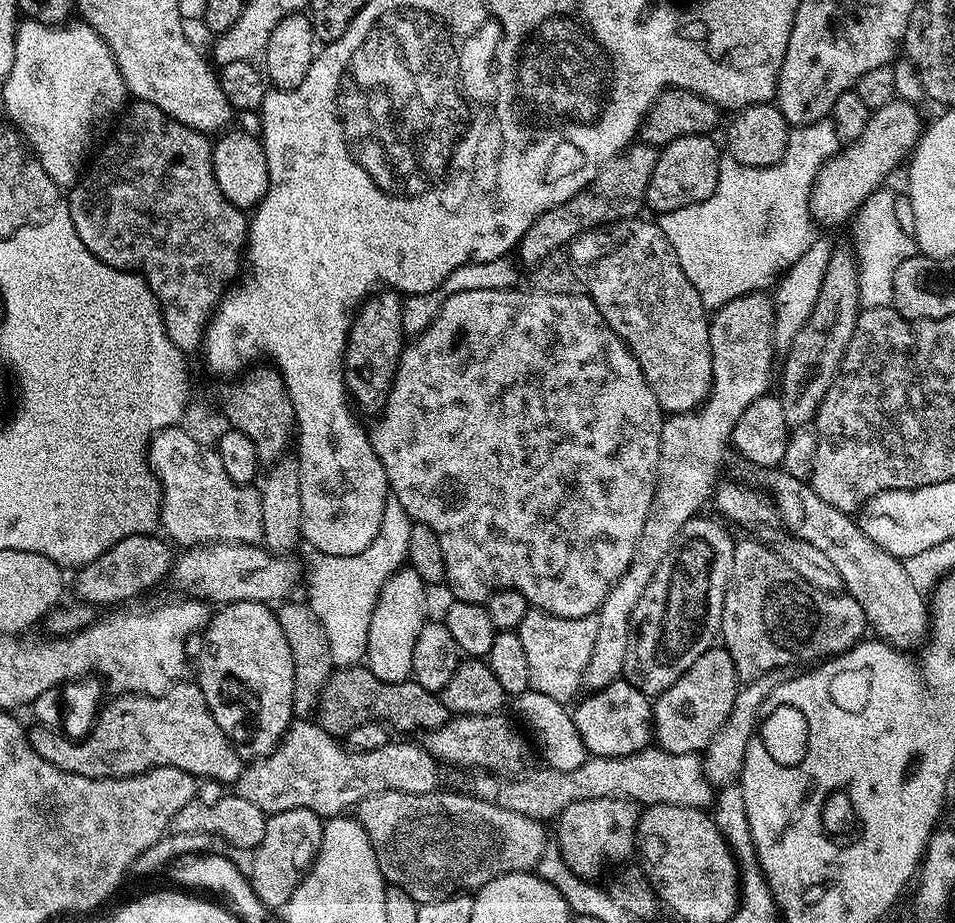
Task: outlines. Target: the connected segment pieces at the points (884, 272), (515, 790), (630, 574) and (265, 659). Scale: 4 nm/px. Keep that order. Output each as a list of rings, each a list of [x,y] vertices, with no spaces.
[[[881,186],[877,192],[870,194],[870,198],[866,198],[866,202],[854,217],[856,229],[853,230],[852,236],[856,239],[854,251],[860,266],[860,303],[864,308],[886,308],[891,305],[894,294],[894,273],[898,271],[898,266],[902,266],[906,257],[915,256],[918,252],[915,239],[906,230],[902,230],[898,217],[894,215],[896,198],[895,191],[891,192],[888,186]]]
[[[649,746],[640,752],[635,752],[629,756],[592,756],[585,760],[582,766],[578,766],[578,770],[554,770],[553,768],[544,766],[541,767],[541,772],[532,772],[529,776],[521,775],[519,778],[508,778],[505,784],[500,784],[501,777],[496,774],[476,774],[472,780],[472,788],[470,788],[471,795],[477,796],[479,800],[488,800],[492,804],[501,804],[506,810],[514,810],[523,816],[529,816],[541,822],[555,821],[561,814],[562,810],[566,810],[566,806],[574,806],[574,802],[586,802],[590,798],[622,798],[623,800],[635,800],[641,806],[650,804],[669,804],[670,806],[686,806],[687,808],[703,808],[707,809],[714,800],[714,785],[710,783],[708,777],[704,775],[704,762],[697,753],[690,754],[674,754],[673,752],[665,752],[656,746]]]
[[[751,292],[730,301],[726,306],[715,309],[708,325],[710,334],[710,350],[712,351],[712,389],[700,407],[692,412],[677,412],[669,415],[662,426],[660,439],[660,475],[656,478],[656,497],[652,500],[650,514],[646,518],[646,526],[640,535],[636,552],[632,556],[630,566],[622,574],[610,594],[601,602],[598,617],[597,641],[593,654],[584,670],[583,683],[595,690],[605,688],[614,680],[621,679],[624,670],[624,659],[628,653],[628,642],[632,639],[632,615],[646,594],[646,586],[654,578],[658,566],[666,558],[668,551],[680,539],[680,532],[693,516],[701,511],[704,499],[713,495],[718,483],[716,475],[720,472],[720,463],[724,460],[724,451],[729,451],[732,431],[742,418],[742,410],[750,406],[759,396],[769,391],[768,383],[772,380],[772,359],[778,356],[776,347],[776,309],[771,295],[764,292]]]
[[[235,600],[219,610],[221,612],[211,613],[208,626],[203,629],[204,653],[197,664],[195,661],[195,679],[206,698],[214,722],[218,722],[220,729],[236,745],[241,757],[269,756],[292,727],[292,708],[297,707],[294,654],[290,654],[290,642],[286,642],[286,634],[282,634],[275,611],[265,601]]]

